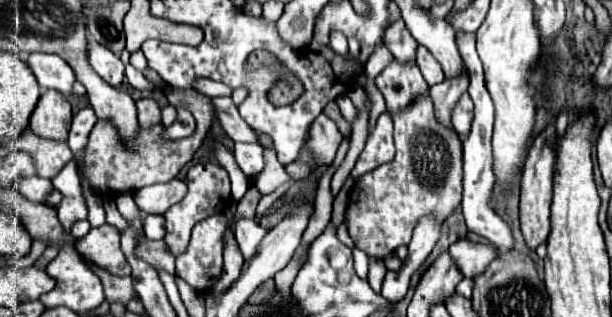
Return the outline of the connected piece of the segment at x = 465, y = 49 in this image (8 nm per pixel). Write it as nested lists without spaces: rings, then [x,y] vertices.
[[[458,31],[456,33],[456,45],[458,45],[458,51],[460,51],[462,59],[464,59],[466,69],[468,69],[468,77],[470,77],[468,93],[470,93],[474,105],[476,105],[474,121],[472,121],[472,131],[462,141],[462,145],[464,145],[464,193],[462,193],[464,219],[466,219],[468,231],[486,237],[492,243],[496,243],[500,249],[508,251],[508,249],[512,249],[512,243],[514,243],[510,227],[500,219],[500,215],[496,215],[496,211],[492,207],[494,173],[492,173],[492,145],[490,145],[490,137],[492,137],[492,125],[494,125],[494,105],[492,105],[492,99],[488,95],[488,89],[484,87],[482,63],[480,63],[478,53],[476,53],[476,35],[474,33]]]

